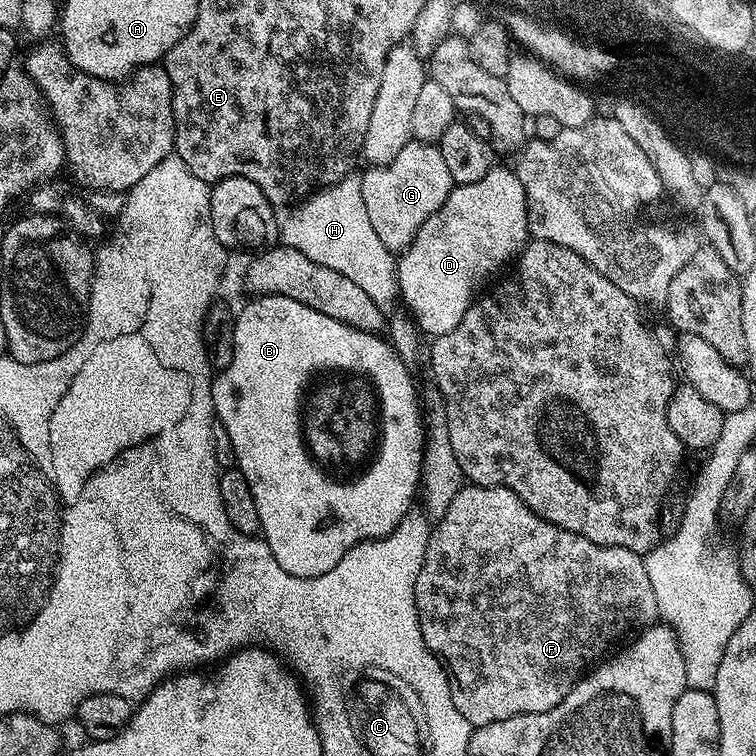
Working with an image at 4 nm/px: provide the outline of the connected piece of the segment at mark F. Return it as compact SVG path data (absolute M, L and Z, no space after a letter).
M499 486L461 488L454 502L450 502L444 517L431 529L424 565L414 586L416 613L420 615L422 638L450 677L454 706L457 707L458 714L462 714L462 718L466 718L466 722L471 724L473 729L477 729L511 716L545 712L558 706L558 702L562 702L566 694L570 694L570 690L585 675L586 669L601 659L600 651L607 644L622 639L627 632L635 633L657 623L654 591L646 574L644 559L641 553L631 552L625 548L607 548L590 542L576 532L559 528L556 524L531 512L508 488Z

